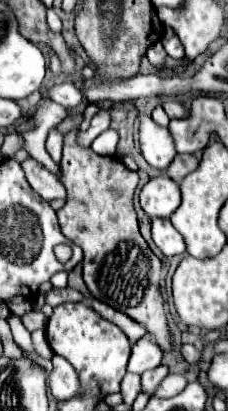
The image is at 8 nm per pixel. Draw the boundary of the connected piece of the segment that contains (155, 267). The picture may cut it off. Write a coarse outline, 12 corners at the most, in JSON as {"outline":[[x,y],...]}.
{"outline":[[63,139],[57,211],[91,295],[173,349],[137,171]]}

